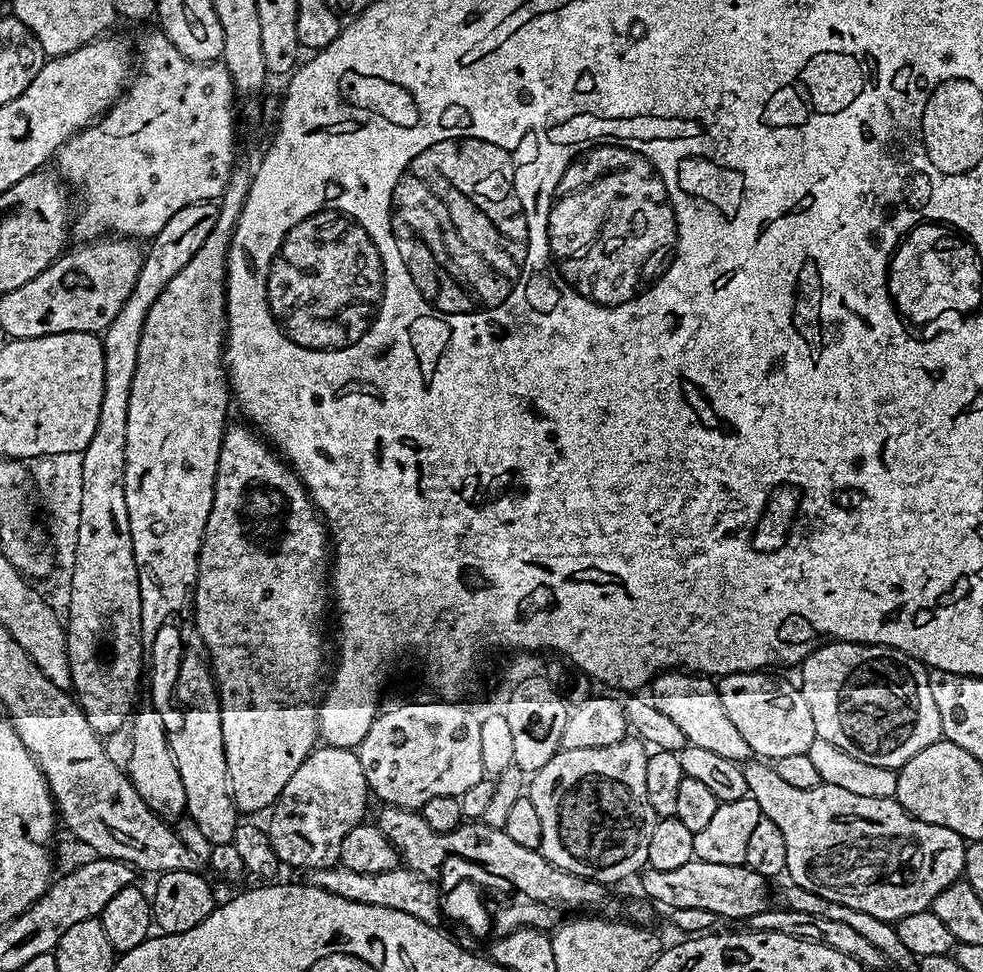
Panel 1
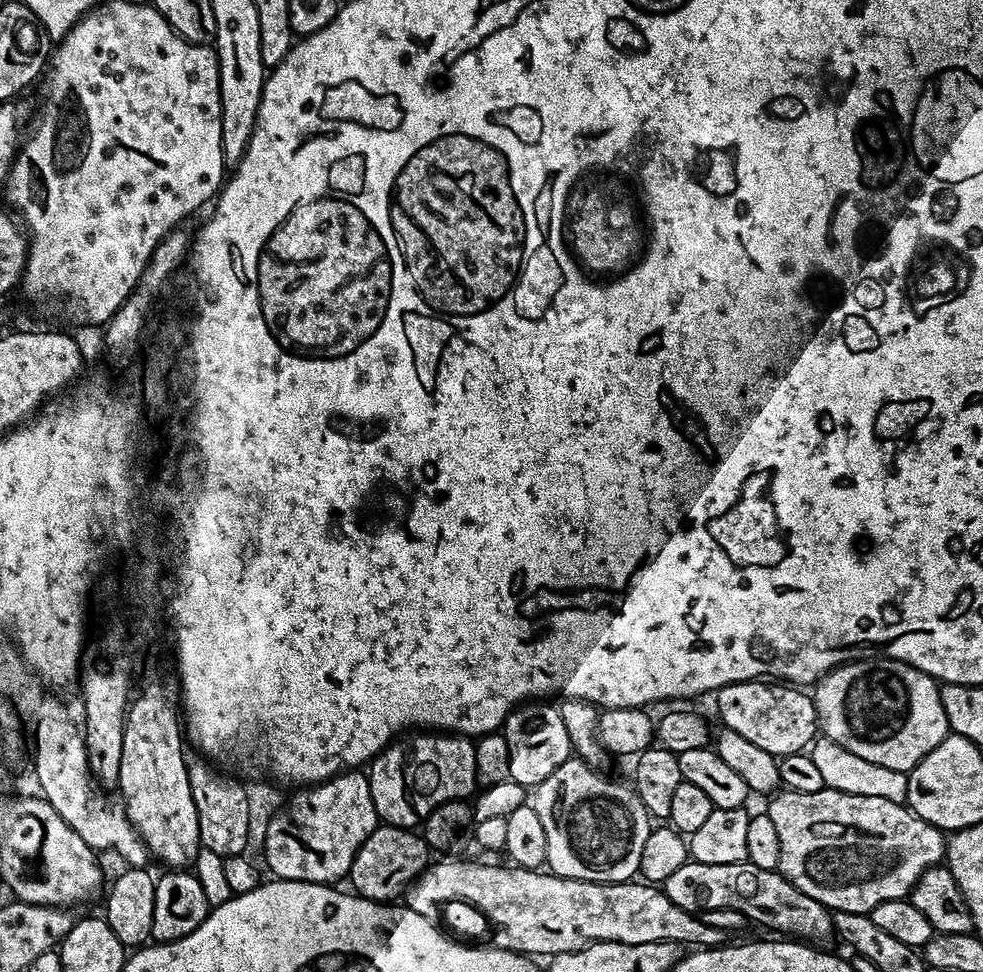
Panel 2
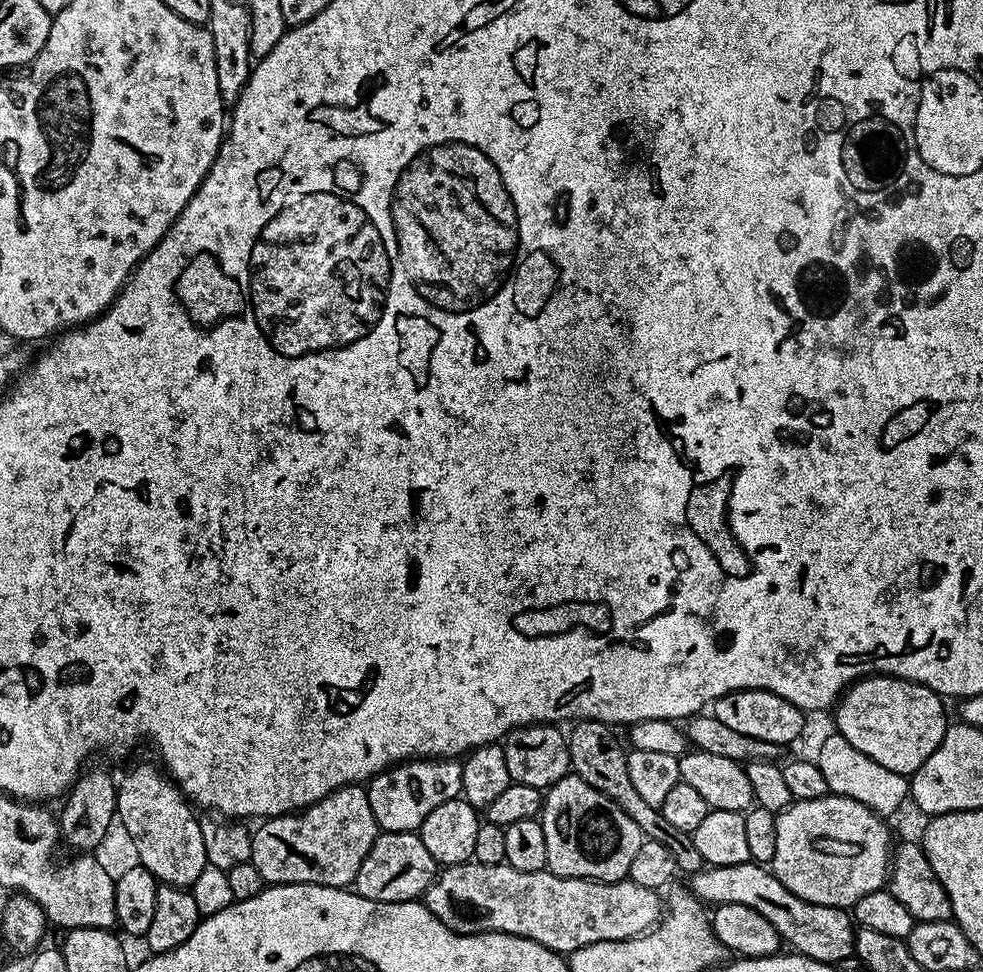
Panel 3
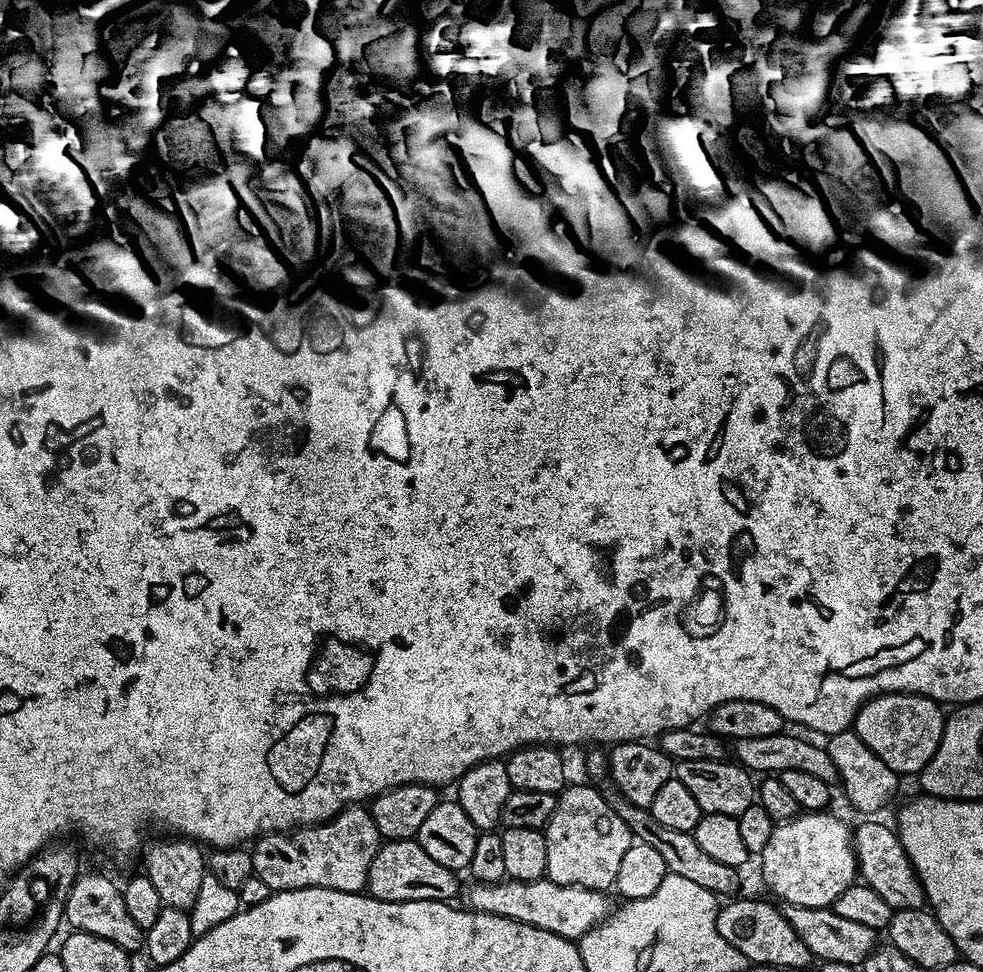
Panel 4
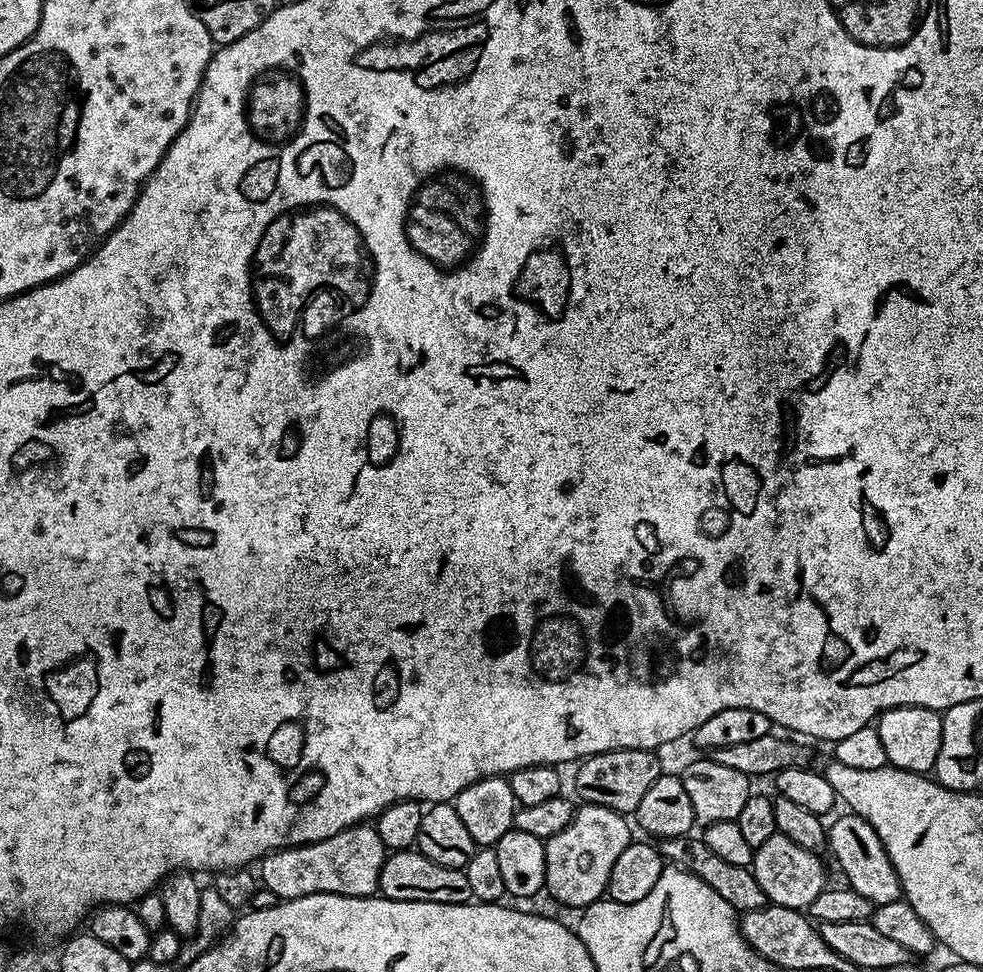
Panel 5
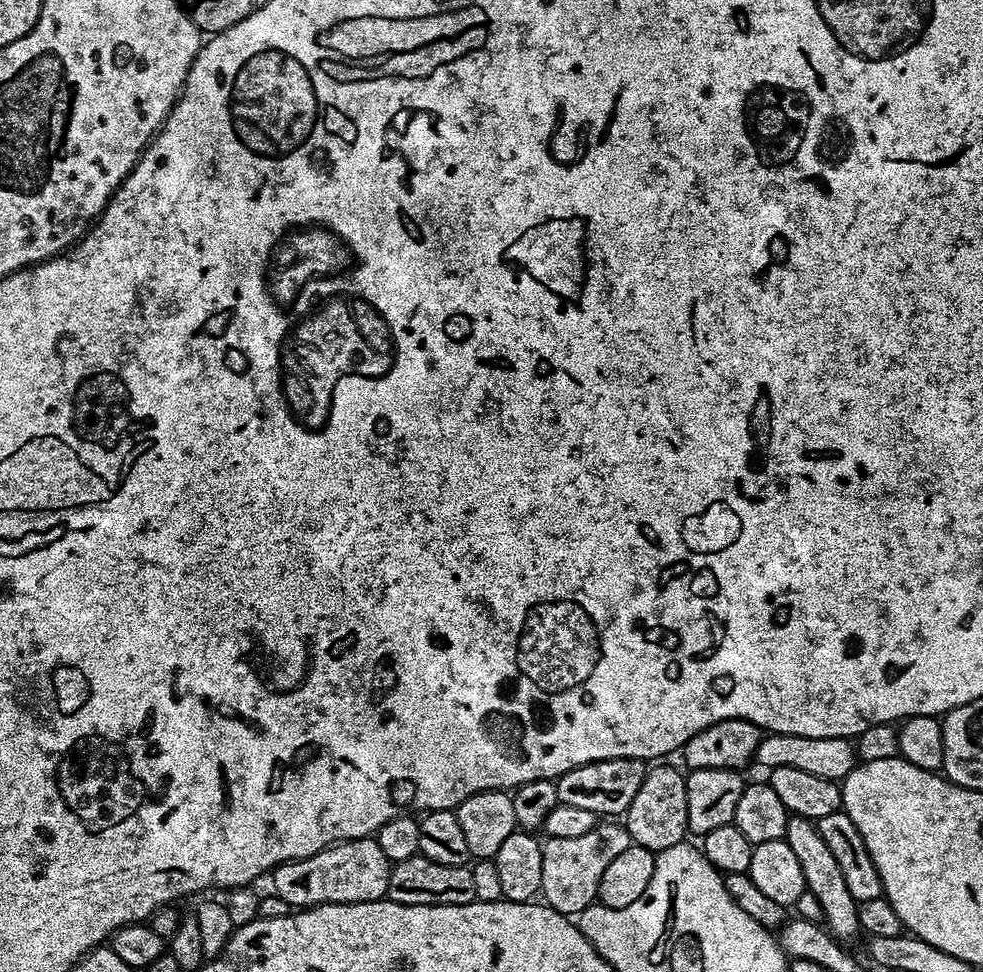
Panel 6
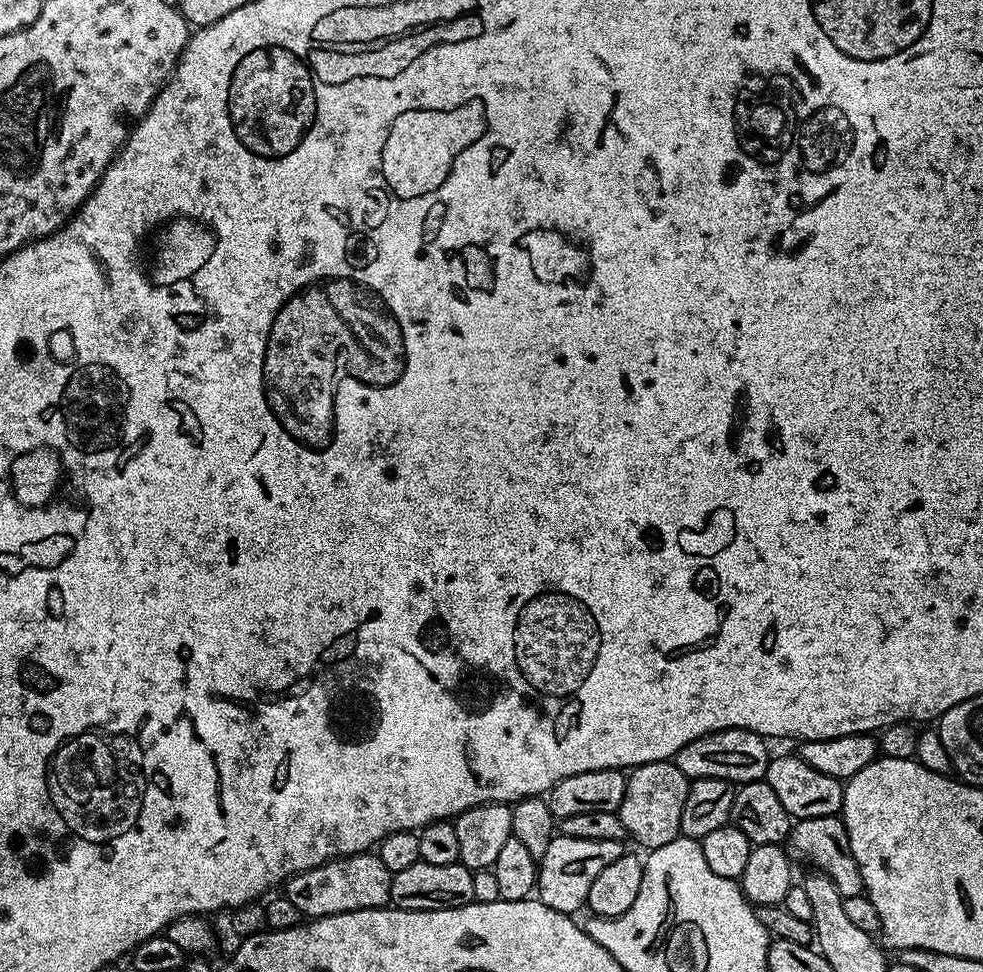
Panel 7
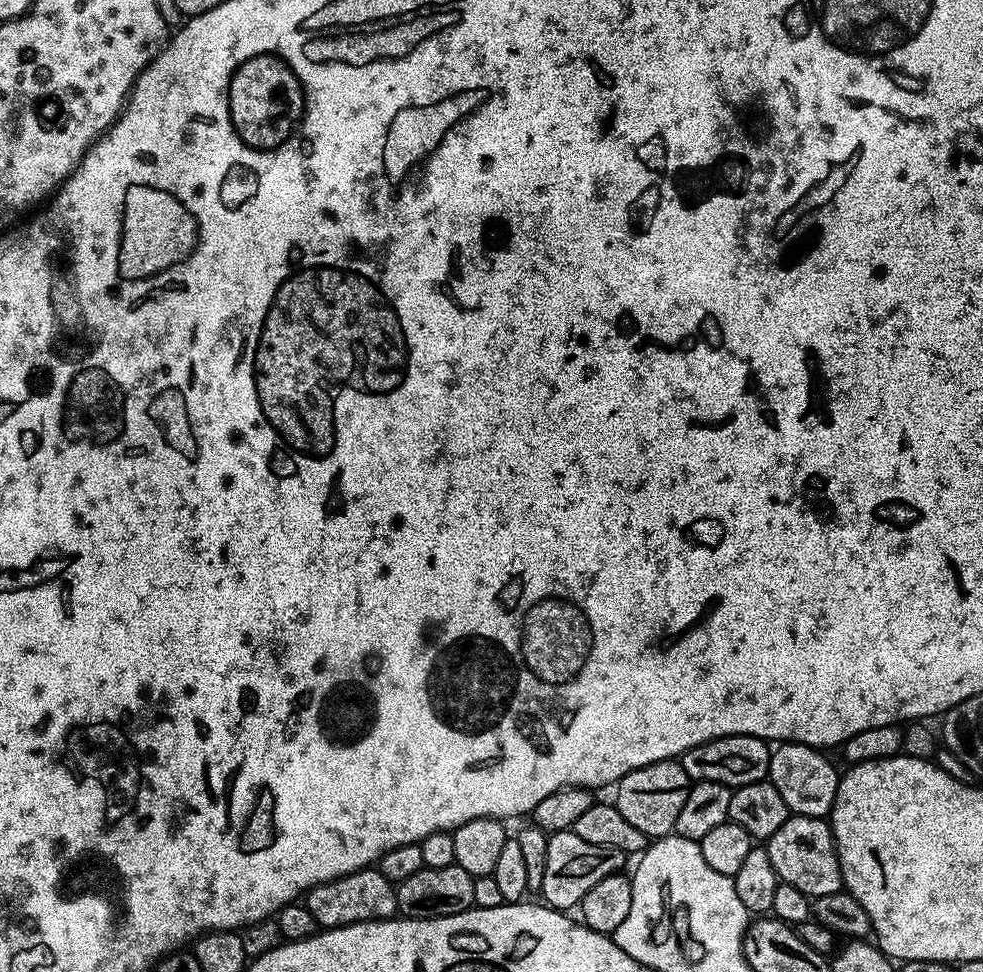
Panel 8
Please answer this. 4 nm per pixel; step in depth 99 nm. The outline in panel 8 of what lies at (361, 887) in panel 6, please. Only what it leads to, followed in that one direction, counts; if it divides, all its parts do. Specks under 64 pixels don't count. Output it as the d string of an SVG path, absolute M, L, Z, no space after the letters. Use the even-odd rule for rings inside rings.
M379 867L363 868L311 888L306 894L306 907L321 929L341 928L354 922L390 920L397 915L396 885L380 873Z

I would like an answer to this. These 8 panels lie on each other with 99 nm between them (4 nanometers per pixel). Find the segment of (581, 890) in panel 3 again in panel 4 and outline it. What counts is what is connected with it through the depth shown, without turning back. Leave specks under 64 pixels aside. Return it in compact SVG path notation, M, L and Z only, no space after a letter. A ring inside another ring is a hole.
M505 878L497 884L476 882L471 886L473 888L469 890L466 901L471 911L498 914L502 918L510 918L514 922L522 922L538 930L550 930L550 934L558 934L573 942L579 941L580 937L610 915L607 900L609 897L605 893L578 886L562 886L547 878L538 880Z

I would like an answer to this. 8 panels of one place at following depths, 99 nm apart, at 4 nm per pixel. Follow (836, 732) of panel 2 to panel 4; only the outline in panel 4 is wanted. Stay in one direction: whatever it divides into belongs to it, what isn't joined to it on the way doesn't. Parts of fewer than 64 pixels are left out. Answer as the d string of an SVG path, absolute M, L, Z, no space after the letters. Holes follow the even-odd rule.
M887 692L884 696L873 696L860 707L854 730L858 738L862 738L862 742L866 742L866 746L870 746L870 750L874 750L874 754L878 754L878 758L882 758L886 766L890 766L890 770L894 770L897 774L904 772L919 774L928 765L930 758L934 758L942 742L945 719L945 709L928 696L915 696L913 692Z

